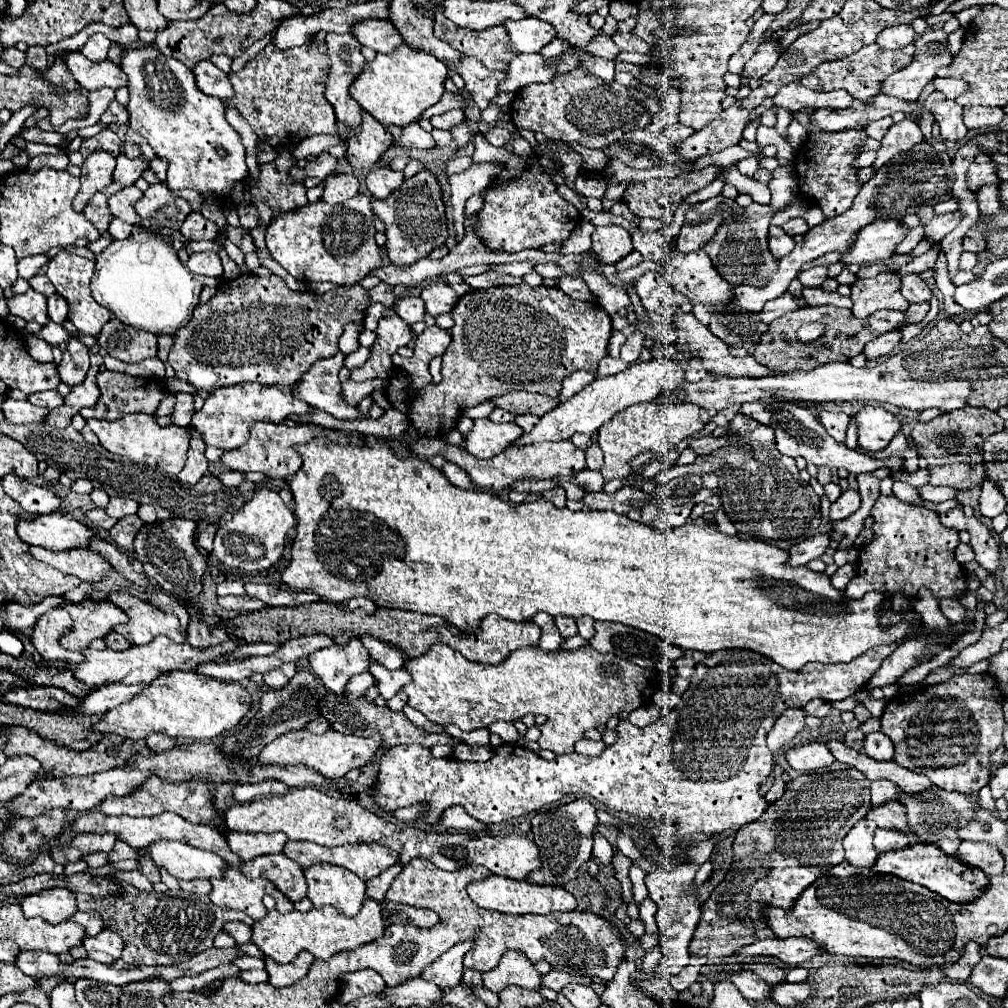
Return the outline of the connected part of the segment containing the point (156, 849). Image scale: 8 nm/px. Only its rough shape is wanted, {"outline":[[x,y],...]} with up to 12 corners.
{"outline":[[156,841],[156,867],[176,879],[222,877],[216,853],[178,841]]}

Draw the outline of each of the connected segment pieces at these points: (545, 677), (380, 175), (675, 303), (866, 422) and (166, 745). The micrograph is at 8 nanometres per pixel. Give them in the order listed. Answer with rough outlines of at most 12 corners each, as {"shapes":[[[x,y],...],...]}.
{"shapes":[[[590,645],[406,661],[407,704],[462,731],[548,715],[538,745],[648,703],[662,676]],[[388,167],[366,175],[372,197],[386,199],[404,181],[402,171]],[[660,273],[636,281],[648,325],[636,325],[620,359],[634,363],[644,339],[676,345],[676,311],[692,305]],[[864,405],[854,419],[858,443],[886,449],[902,421],[884,407]],[[162,733],[150,735],[146,747],[150,751],[168,751],[176,745]]]}

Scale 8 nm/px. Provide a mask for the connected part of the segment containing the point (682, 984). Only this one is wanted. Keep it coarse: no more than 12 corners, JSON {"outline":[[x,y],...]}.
{"outline":[[696,969],[682,971],[682,975],[670,979],[676,991],[698,981]]}

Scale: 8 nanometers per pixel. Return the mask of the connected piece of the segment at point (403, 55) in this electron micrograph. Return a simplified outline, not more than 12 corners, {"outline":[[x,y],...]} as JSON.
{"outline":[[402,43],[348,91],[404,127],[444,95],[444,61]]}

